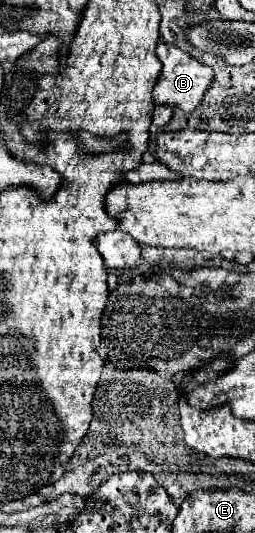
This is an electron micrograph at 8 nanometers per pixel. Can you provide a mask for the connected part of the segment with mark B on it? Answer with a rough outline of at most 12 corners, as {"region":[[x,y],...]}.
{"region":[[158,43],[162,73],[154,103],[190,113],[214,71],[186,51]]}

